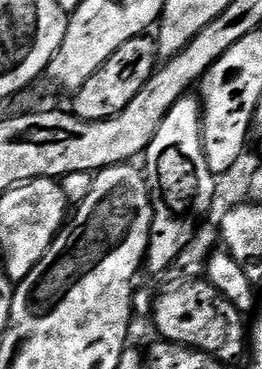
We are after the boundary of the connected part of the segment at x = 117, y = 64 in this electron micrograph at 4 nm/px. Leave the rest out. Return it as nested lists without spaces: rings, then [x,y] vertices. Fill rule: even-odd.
[[[148,34],[130,38],[130,42],[118,46],[118,50],[114,50],[114,54],[106,58],[106,62],[89,78],[86,86],[82,86],[74,93],[71,97],[72,105],[70,105],[72,115],[90,122],[98,122],[122,114],[122,110],[126,110],[126,106],[134,102],[138,90],[146,86],[146,82],[157,67],[155,39]]]

